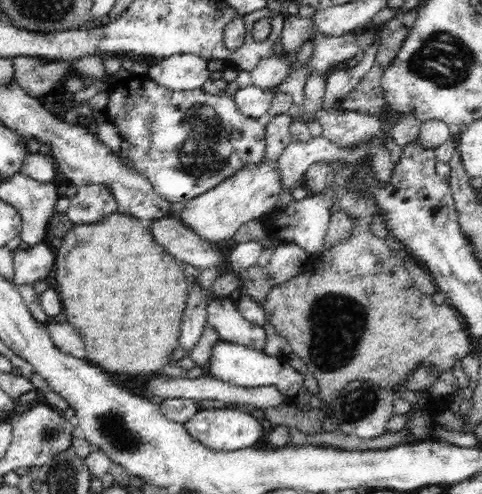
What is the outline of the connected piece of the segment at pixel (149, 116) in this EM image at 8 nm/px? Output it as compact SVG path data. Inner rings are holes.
M131 76L109 89L111 100L106 115L116 126L130 148L127 151L136 172L144 175L156 193L168 202L182 202L196 198L222 180L245 167L261 164L265 160L266 123L262 119L242 115L228 94L210 95L202 89L176 92L156 84L148 76Z

